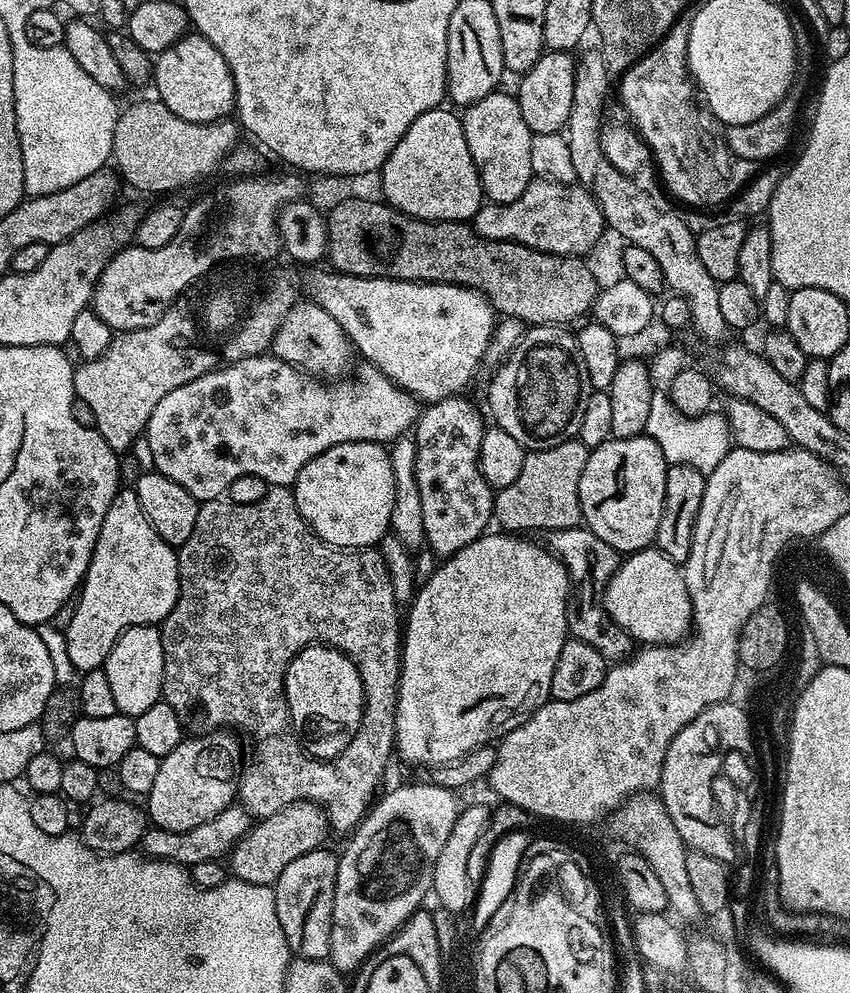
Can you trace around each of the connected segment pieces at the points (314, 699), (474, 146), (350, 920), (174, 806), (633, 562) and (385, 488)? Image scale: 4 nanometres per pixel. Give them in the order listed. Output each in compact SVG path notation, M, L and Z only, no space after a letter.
M310 644L287 666L284 676L289 723L305 753L317 760L340 756L362 726L364 687L357 666L344 652L328 645Z
M504 91L486 94L486 98L467 105L462 112L466 146L470 146L470 158L474 158L484 200L494 204L509 204L522 198L534 179L530 166L530 142L534 133L526 126L526 118L522 118L515 95Z
M425 782L425 784L404 784L401 788L396 788L393 792L388 792L384 797L382 796L371 805L370 811L360 821L355 831L351 833L350 839L352 841L345 846L344 853L341 851L338 856L340 865L338 866L338 878L334 886L334 914L332 915L332 925L330 926L330 954L328 955L328 960L335 966L336 971L341 974L347 974L347 972L349 974L355 973L360 965L364 963L364 960L377 947L391 939L403 924L417 912L417 909L424 904L424 895L426 897L429 895L432 886L434 862L438 858L438 854L442 852L442 846L446 844L446 838L450 836L450 830L456 821L458 803L456 804L455 798L452 797L455 795L451 788L439 788L437 784L431 782Z
M196 734L180 741L170 754L162 757L158 766L158 775L154 786L150 786L146 797L146 815L155 827L185 832L194 830L194 826L202 826L202 822L210 822L214 814L222 814L228 805L233 803L238 792L238 775L236 776L236 755L240 752L240 744L232 734Z
M655 546L629 552L621 559L616 573L602 589L602 603L611 620L644 646L679 644L693 629L692 599L681 565Z
M359 440L330 446L302 466L294 491L298 510L312 533L337 550L371 548L389 535L394 472L385 445Z

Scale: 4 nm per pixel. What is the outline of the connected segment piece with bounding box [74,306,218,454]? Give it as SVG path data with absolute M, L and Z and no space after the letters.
M173 306L165 316L158 318L158 322L154 322L154 326L121 332L101 356L83 361L74 371L74 390L77 401L88 407L96 431L102 434L102 438L106 438L117 454L124 454L131 449L135 440L145 435L150 414L154 414L154 406L158 406L158 402L162 402L170 390L186 386L186 382L194 382L194 378L202 378L202 374L213 372L217 366L215 354L200 345L200 332L191 314L183 312L180 306Z

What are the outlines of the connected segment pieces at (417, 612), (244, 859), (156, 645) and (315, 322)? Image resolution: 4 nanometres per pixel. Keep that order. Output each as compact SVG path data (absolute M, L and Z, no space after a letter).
M499 534L479 536L474 542L462 546L452 556L443 561L444 564L428 581L415 589L414 595L407 605L407 614L402 620L402 643L400 645L400 681L396 691L396 743L394 752L405 765L449 764L476 748L482 748L499 741L510 730L514 730L522 722L526 722L531 713L547 704L552 694L554 666L558 666L558 654L562 654L562 646L570 639L568 630L568 569L563 560L552 555L547 547L539 548L531 544L531 539L521 538L516 534Z
M308 800L294 802L253 823L248 833L232 848L231 875L242 882L275 885L278 874L282 874L294 858L302 858L302 854L310 854L310 850L321 847L327 836L330 836L330 829L324 809Z
M155 624L127 628L117 638L103 666L114 697L117 713L133 718L146 714L150 706L161 703L164 690L164 647Z
M311 302L303 303L293 303L283 313L280 325L270 338L271 355L277 356L282 362L303 372L309 378L343 377L343 372L347 370L352 356L354 357L351 340L342 330L342 326L338 326L338 322L334 322L334 318L330 318L326 310L322 310L322 306Z

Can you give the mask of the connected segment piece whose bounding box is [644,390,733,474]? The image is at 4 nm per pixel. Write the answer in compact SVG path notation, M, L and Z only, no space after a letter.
M653 391L650 398L650 415L646 417L644 432L662 446L662 454L669 464L694 466L702 473L710 473L733 447L732 436L728 432L728 422L719 411L707 412L705 416L682 414L663 391Z

